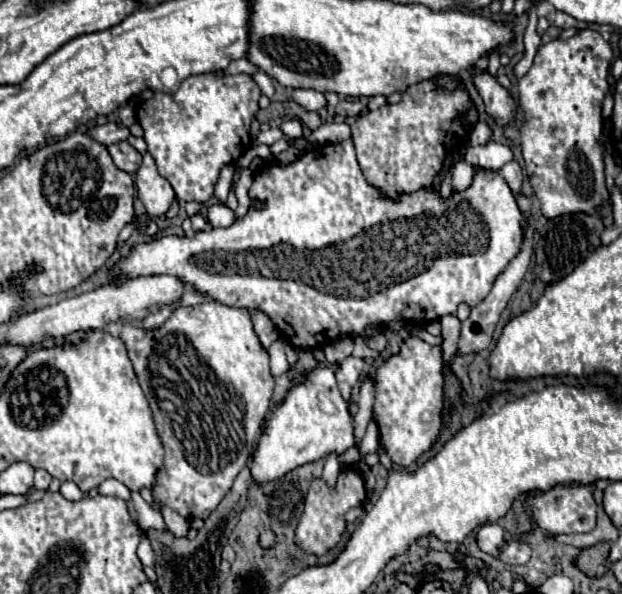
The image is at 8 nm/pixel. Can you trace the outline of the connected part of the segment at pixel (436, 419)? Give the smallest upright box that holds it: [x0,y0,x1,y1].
[371,336,443,466]

